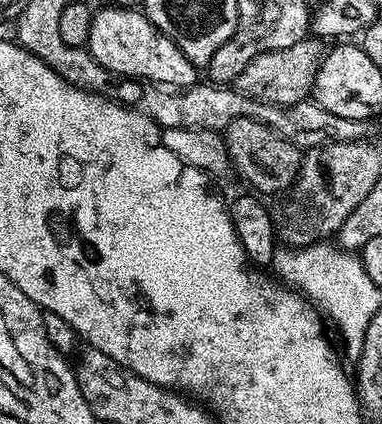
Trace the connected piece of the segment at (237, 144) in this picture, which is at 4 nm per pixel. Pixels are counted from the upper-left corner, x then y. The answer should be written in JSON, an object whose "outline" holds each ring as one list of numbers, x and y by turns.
{"outline":[[235,119,224,129,223,136,228,160,237,168,238,175,253,188,250,190,266,195,265,193,277,193,280,189,281,192,288,190,293,184,303,156,298,146,251,119]]}

